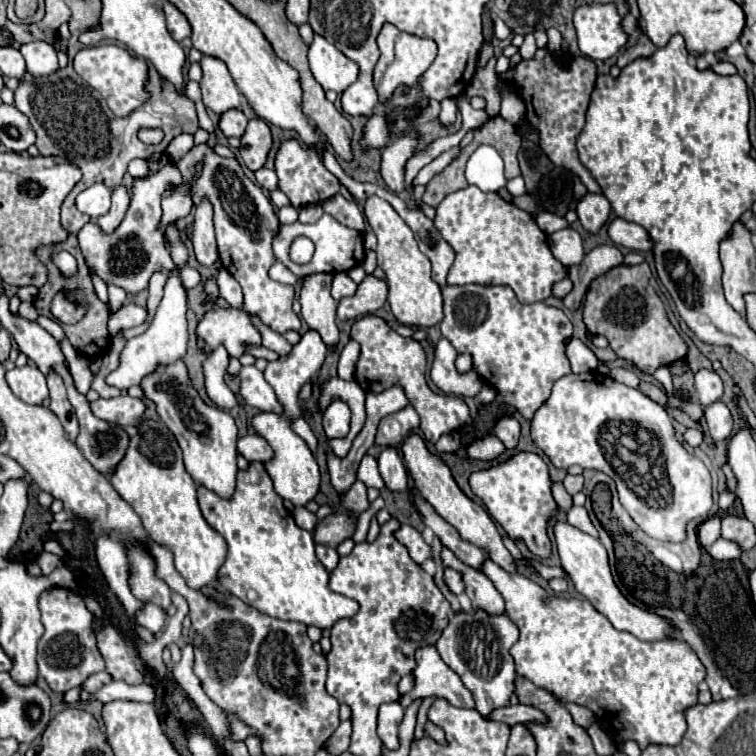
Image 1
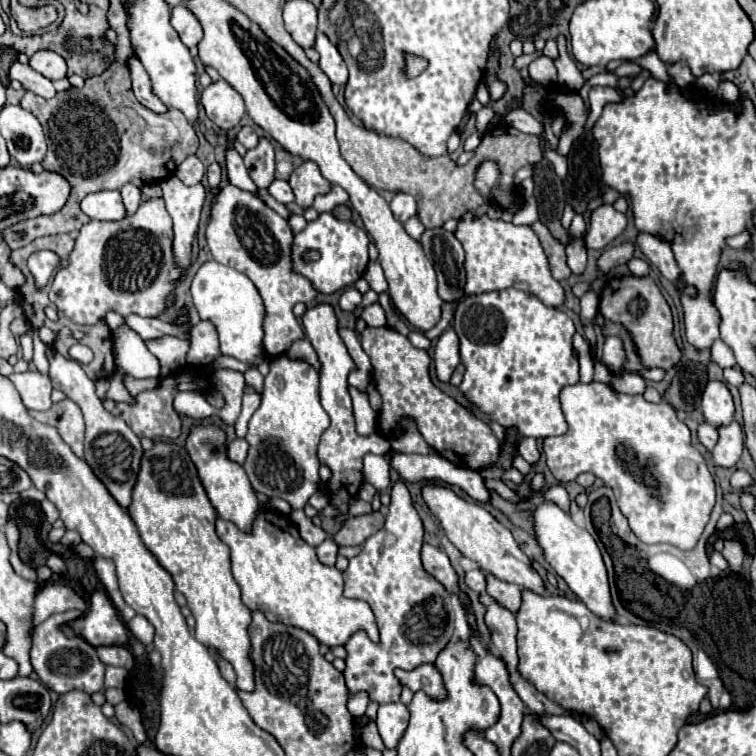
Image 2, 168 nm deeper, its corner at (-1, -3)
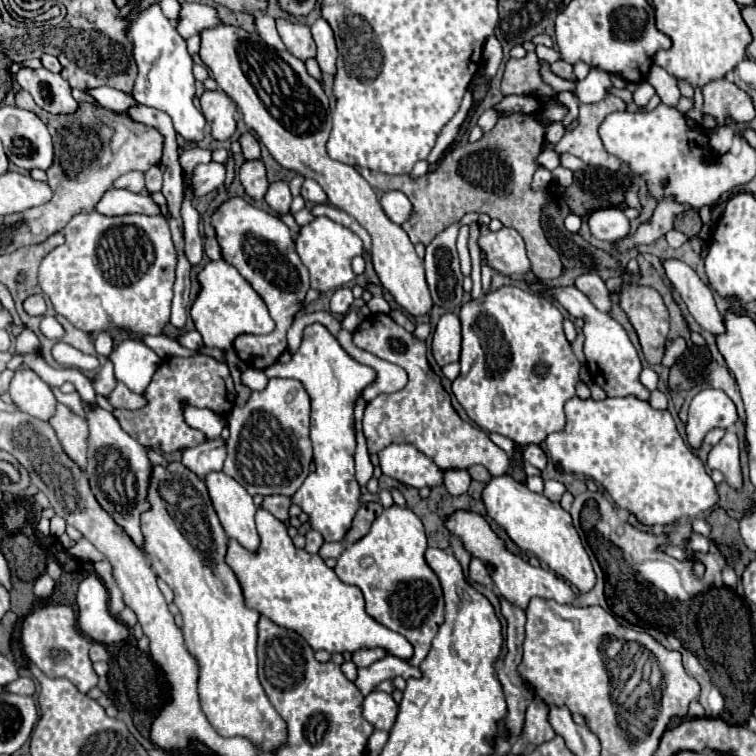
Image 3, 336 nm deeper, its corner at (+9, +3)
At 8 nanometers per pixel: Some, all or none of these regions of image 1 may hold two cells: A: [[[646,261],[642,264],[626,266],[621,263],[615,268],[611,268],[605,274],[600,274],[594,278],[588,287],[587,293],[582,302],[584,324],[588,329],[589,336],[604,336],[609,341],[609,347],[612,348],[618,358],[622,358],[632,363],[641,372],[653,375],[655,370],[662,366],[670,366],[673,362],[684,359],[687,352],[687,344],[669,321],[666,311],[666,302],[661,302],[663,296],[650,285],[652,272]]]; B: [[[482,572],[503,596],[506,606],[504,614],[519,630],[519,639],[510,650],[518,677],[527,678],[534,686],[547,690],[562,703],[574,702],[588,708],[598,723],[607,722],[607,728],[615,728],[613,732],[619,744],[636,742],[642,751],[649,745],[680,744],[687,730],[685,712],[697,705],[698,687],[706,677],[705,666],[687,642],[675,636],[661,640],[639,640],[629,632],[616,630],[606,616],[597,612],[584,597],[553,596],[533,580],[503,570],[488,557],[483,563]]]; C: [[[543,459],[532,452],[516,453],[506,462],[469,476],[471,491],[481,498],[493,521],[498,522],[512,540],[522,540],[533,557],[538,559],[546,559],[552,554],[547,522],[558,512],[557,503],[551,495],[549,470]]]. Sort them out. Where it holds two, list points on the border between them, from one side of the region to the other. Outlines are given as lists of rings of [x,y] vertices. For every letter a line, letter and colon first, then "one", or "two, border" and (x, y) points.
A: one
B: one
C: one

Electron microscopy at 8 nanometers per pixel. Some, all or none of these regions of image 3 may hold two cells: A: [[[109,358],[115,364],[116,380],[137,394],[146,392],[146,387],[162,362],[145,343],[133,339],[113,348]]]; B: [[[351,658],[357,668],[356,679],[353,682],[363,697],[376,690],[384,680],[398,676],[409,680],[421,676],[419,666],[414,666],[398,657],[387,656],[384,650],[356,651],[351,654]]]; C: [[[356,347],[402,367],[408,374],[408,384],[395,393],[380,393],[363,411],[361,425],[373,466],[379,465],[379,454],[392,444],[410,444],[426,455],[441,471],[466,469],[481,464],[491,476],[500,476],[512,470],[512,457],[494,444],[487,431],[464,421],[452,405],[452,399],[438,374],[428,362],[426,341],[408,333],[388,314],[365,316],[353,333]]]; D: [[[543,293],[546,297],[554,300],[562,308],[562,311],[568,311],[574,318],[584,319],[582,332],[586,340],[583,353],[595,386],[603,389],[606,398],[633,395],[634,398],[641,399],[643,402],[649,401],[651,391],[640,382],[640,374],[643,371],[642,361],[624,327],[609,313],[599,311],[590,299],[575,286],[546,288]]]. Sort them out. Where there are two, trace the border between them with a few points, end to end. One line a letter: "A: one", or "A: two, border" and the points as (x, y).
A: one
B: two, border (387, 656), (374, 660), (367, 666), (356, 667)
C: one
D: one

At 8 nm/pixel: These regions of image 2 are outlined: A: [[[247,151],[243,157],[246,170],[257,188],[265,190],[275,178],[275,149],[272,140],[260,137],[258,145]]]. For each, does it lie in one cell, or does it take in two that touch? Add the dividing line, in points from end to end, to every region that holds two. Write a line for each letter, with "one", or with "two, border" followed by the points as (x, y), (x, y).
A: one

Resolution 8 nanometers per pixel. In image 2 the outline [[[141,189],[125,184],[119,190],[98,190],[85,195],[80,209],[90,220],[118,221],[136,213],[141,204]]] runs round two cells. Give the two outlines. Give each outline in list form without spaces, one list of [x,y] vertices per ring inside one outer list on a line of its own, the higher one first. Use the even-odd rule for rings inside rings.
[[[125,184],[119,190],[125,208],[125,217],[130,217],[136,213],[141,204],[141,189],[134,184]]]
[[[98,190],[85,195],[80,209],[90,220],[118,221],[125,218],[120,190]]]

